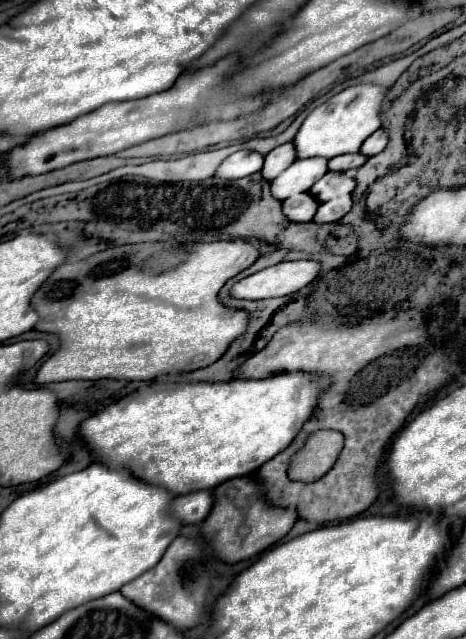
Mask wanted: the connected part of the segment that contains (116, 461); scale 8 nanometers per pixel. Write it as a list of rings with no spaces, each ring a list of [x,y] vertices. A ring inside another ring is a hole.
[[[279,372],[273,378],[227,382],[149,384],[79,428],[95,460],[109,466],[127,466],[143,482],[163,486],[173,494],[213,490],[219,484],[257,472],[267,460],[285,450],[317,408],[317,394],[329,378]]]

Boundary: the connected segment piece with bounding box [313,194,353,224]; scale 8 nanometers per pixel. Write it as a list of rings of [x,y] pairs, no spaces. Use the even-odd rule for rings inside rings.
[[[345,194],[345,196],[339,196],[339,198],[333,198],[325,204],[319,206],[317,214],[315,214],[315,222],[337,222],[341,220],[353,206],[353,200],[351,200],[351,194]]]

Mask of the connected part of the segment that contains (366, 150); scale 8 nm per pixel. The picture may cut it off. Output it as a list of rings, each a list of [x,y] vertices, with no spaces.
[[[379,128],[377,132],[373,132],[365,142],[363,142],[363,146],[361,146],[361,154],[365,154],[365,156],[375,156],[375,154],[379,154],[381,150],[385,150],[385,146],[389,144],[389,134],[383,130],[383,128]]]

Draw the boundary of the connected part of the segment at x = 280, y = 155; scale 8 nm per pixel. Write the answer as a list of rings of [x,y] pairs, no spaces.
[[[287,142],[287,144],[281,144],[277,146],[275,150],[271,150],[267,156],[265,156],[265,164],[263,164],[263,178],[265,180],[275,180],[283,170],[287,170],[293,162],[297,160],[297,152],[293,150],[293,144]]]

